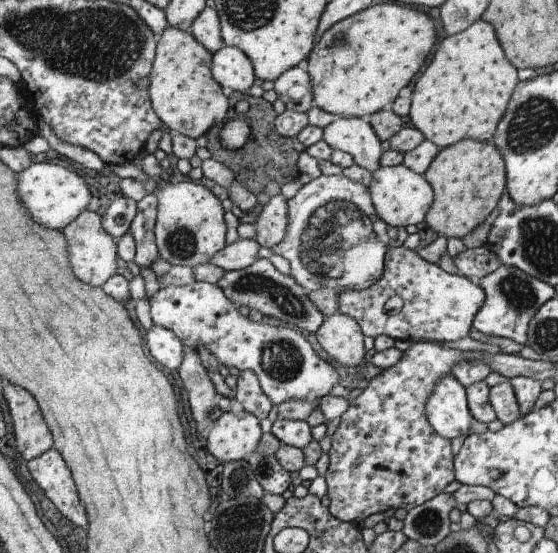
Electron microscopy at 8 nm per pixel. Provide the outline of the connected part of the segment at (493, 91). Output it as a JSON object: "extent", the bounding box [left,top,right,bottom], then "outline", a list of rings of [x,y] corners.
{"extent":[410,18,518,150],"outline":[[[482,18],[463,32],[449,35],[439,42],[437,52],[431,57],[423,74],[416,78],[413,97],[410,98],[410,118],[413,126],[425,139],[437,145],[439,150],[457,144],[463,139],[491,143],[503,112],[518,83],[518,69],[501,50],[495,29]]]}

